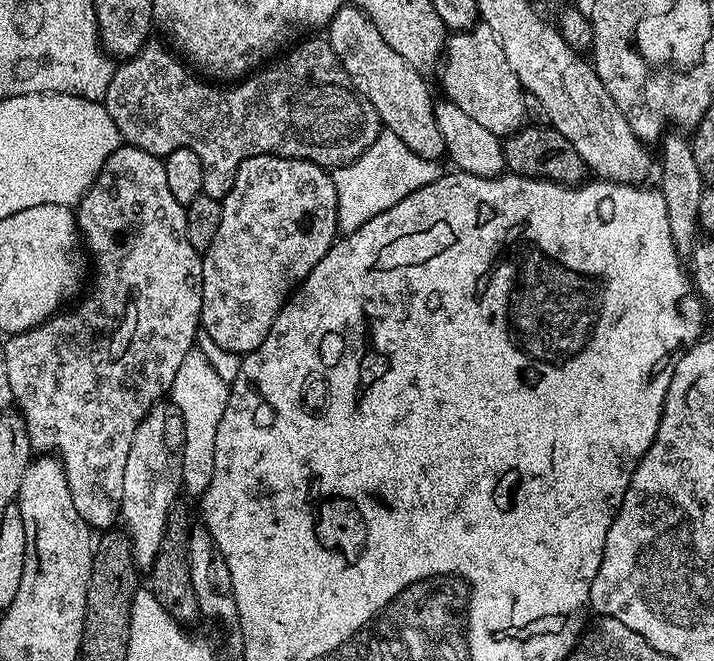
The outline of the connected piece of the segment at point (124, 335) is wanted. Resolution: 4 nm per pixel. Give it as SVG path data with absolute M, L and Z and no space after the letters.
M121 146L114 150L114 154L110 154L110 158L106 158L106 162L102 166L102 170L98 174L98 178L94 178L94 182L86 191L84 197L75 205L76 226L80 230L83 247L86 249L87 255L90 257L90 264L96 267L96 277L92 280L92 293L85 298L81 304L73 303L67 310L61 310L48 320L43 320L38 326L34 326L25 332L18 332L7 337L8 340L4 344L4 356L2 362L6 366L6 378L10 378L10 390L12 391L12 399L15 407L18 409L20 416L26 422L26 434L30 434L30 442L33 449L40 454L55 454L64 467L66 474L66 482L70 486L70 498L74 498L74 510L78 510L78 514L82 514L82 518L88 523L88 527L93 530L108 530L113 527L112 523L117 523L120 515L120 503L122 502L122 478L126 475L126 457L130 455L130 442L134 442L134 430L138 430L138 426L142 422L142 418L147 416L149 410L154 405L161 403L171 393L172 383L174 382L174 374L178 374L178 366L182 366L182 358L186 358L186 354L193 351L196 340L196 332L201 331L200 311L202 310L202 256L194 250L194 246L190 246L190 238L186 238L186 214L184 213L185 205L178 202L178 198L174 198L174 194L170 194L170 185L166 183L166 166L163 159L154 154L150 154L141 148L131 146Z

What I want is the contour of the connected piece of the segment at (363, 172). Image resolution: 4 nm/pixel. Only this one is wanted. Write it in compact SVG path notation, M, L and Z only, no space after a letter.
M384 130L380 137L371 144L357 160L343 164L331 173L336 191L336 227L347 234L358 230L370 218L390 210L406 194L414 190L422 190L422 186L430 186L442 175L441 165L434 160L422 158L398 138L398 134Z

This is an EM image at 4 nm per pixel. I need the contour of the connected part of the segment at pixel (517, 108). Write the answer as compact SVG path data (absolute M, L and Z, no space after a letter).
M482 22L467 32L453 32L447 37L442 63L439 65L443 95L454 106L460 107L469 118L475 118L495 136L505 137L517 132L525 123L524 89L518 82L518 74L510 70L506 53L498 42L494 30Z

